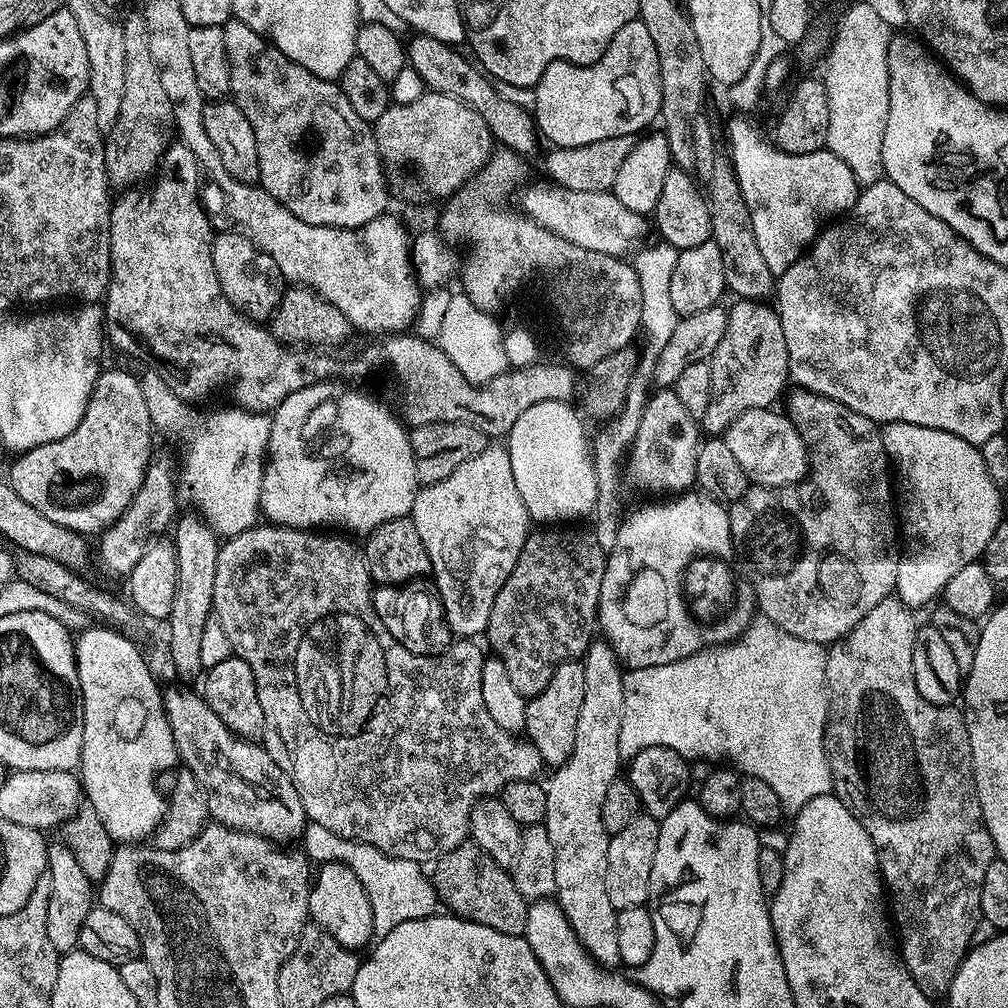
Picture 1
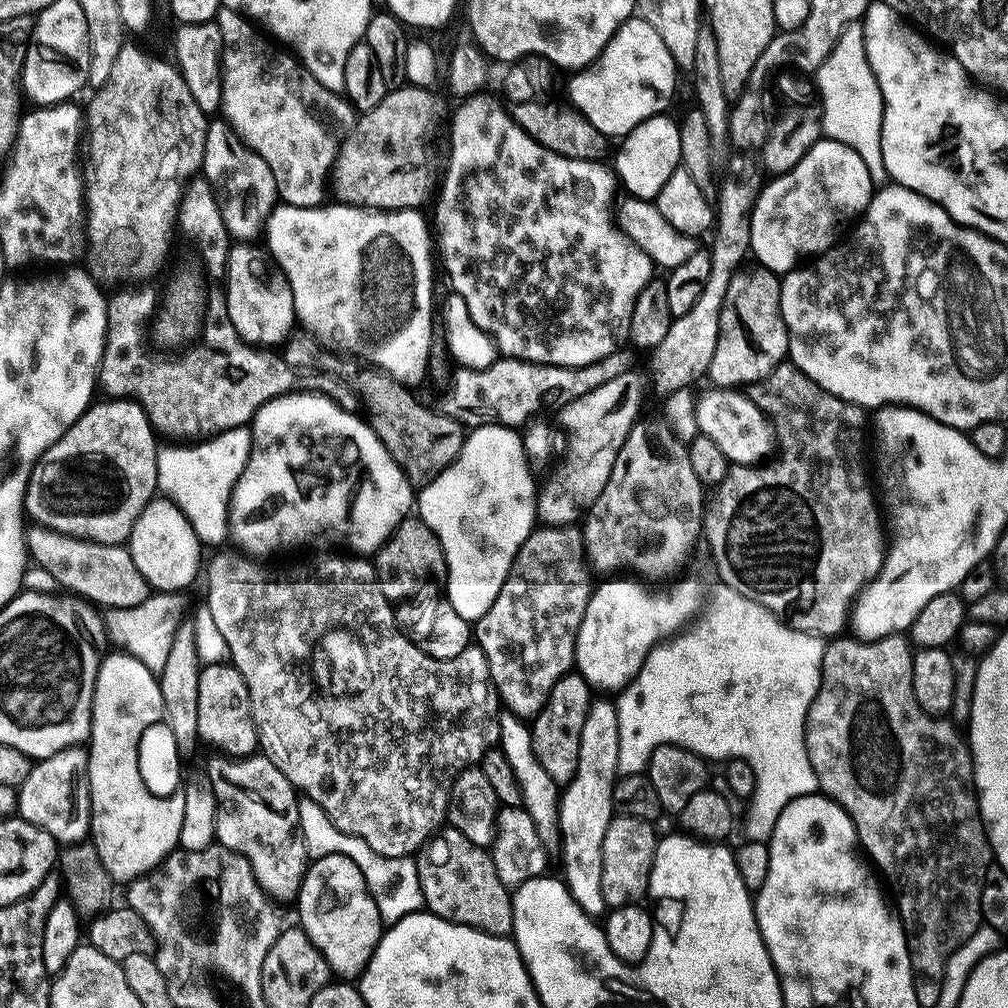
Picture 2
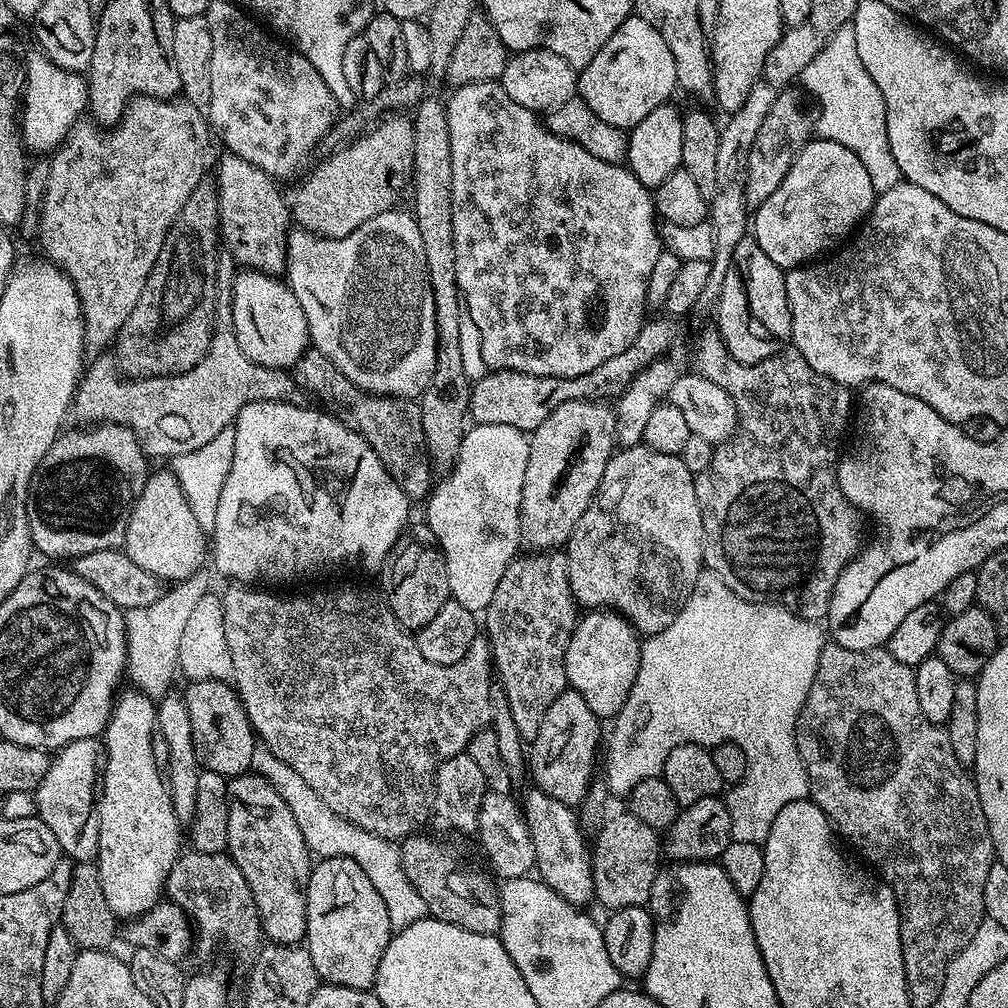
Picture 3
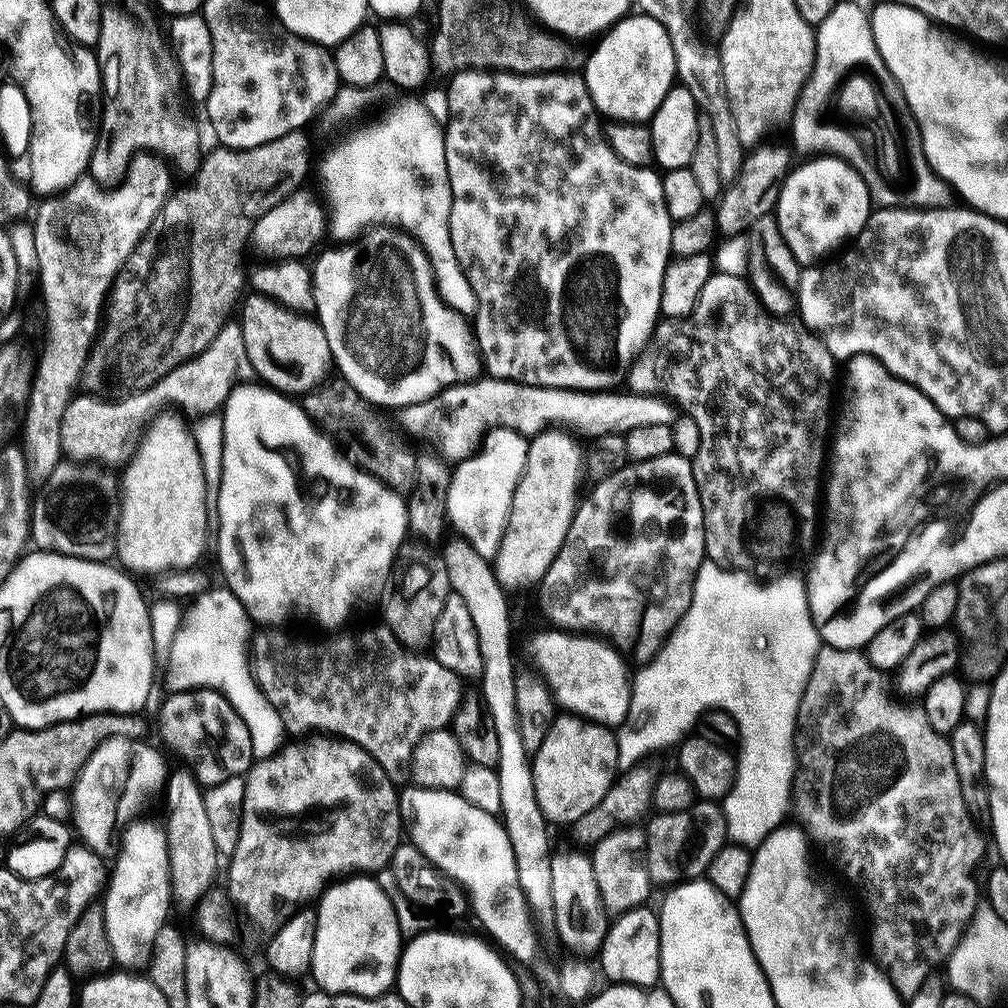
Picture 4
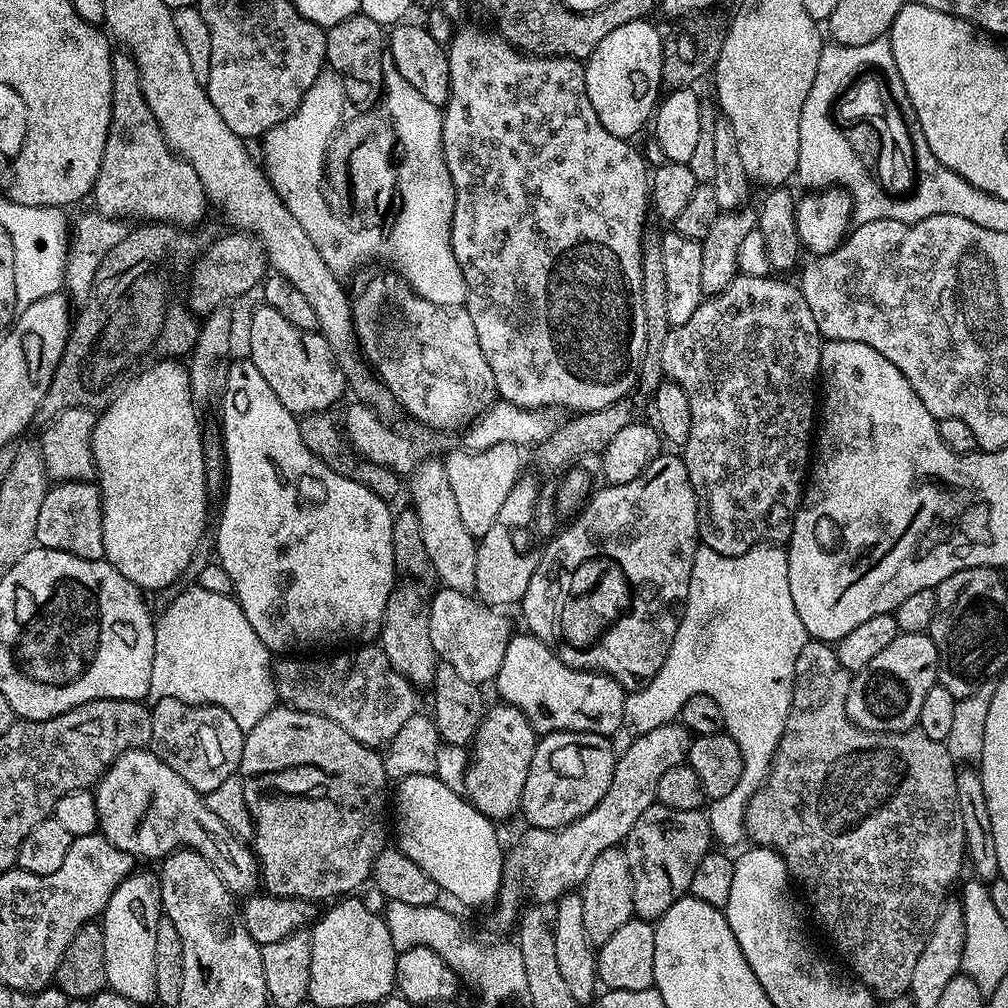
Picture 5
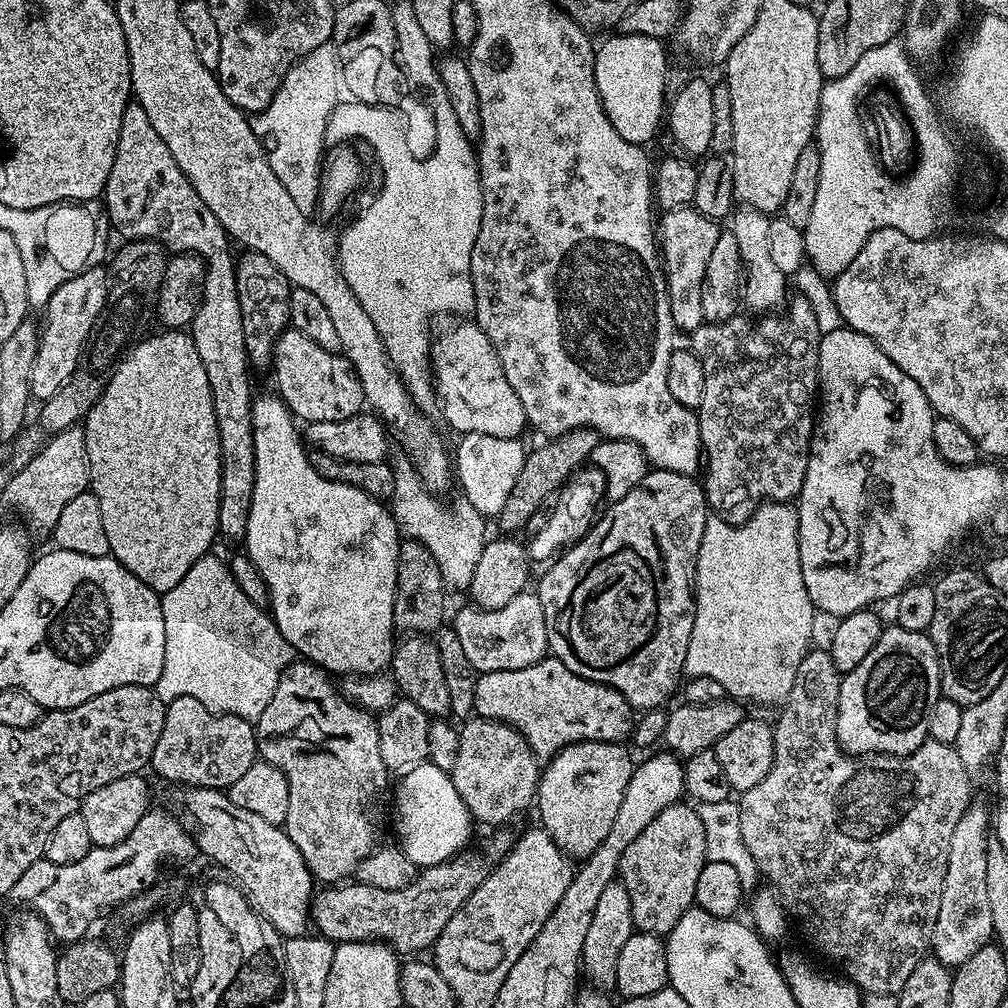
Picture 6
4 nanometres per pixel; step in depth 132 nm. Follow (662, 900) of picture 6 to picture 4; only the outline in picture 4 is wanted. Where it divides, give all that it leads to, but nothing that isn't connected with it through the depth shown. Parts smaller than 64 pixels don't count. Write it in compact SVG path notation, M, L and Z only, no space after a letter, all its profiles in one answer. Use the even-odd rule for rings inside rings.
M710 800L694 802L686 810L656 812L653 817L653 820L649 824L646 824L646 831L648 833L646 863L652 883L656 886L660 886L660 884L664 884L663 886L671 886L686 880L703 877L708 871L714 854L718 854L718 850L723 848L728 840L724 808L719 803Z

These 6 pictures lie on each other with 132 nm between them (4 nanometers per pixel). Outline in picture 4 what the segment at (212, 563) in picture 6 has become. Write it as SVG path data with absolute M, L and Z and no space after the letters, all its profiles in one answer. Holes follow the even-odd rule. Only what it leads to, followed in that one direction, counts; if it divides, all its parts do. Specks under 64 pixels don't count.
M226 586L209 587L183 609L180 629L174 636L166 663L168 674L164 680L168 692L185 692L191 688L209 688L221 694L234 706L238 718L250 730L253 757L270 760L286 743L284 723L270 706L266 694L256 685L248 663L250 621L242 602Z

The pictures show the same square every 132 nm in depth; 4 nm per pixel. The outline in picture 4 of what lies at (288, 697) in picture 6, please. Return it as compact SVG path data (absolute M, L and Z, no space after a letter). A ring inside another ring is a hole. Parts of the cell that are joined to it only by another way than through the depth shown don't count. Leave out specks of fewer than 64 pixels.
M339 738L323 740L322 744L304 746L300 742L285 743L272 759L253 763L244 776L240 837L227 861L226 891L231 903L237 909L240 907L249 934L264 942L288 919L290 908L284 903L298 906L315 901L333 878L343 874L379 873L381 868L391 865L394 850L402 842L397 787L358 745Z

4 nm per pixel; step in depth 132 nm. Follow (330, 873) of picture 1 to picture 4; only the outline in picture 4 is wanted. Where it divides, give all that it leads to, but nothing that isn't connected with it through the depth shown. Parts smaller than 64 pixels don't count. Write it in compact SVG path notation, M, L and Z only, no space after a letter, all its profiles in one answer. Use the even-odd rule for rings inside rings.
M348 874L335 882L329 883L328 887L320 893L316 909L316 933L314 934L314 954L312 955L312 966L310 976L316 979L315 987L321 992L333 992L336 996L383 996L396 983L396 969L400 966L400 953L402 951L402 937L396 911L392 905L392 899L384 893L379 879L368 874Z

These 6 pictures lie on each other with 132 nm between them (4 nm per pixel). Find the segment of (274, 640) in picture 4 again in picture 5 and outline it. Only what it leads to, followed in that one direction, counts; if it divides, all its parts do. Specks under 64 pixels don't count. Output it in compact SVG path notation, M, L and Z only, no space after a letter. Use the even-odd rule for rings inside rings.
M368 642L353 648L353 652L340 652L325 660L279 661L274 668L279 699L338 722L363 744L387 746L408 719L421 711L421 689L395 669L383 647Z

